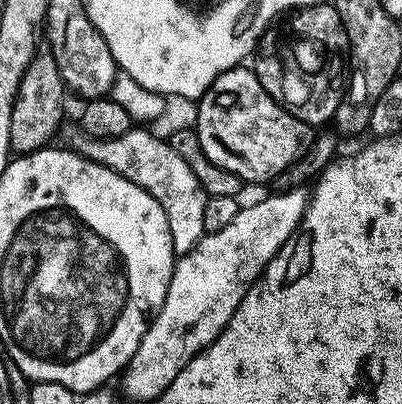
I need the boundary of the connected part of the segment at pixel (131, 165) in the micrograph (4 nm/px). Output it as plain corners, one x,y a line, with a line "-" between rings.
130,127
127,132
118,137
112,137
106,141
99,141
96,137
78,136
76,152
81,153
85,157
90,157
93,161
99,161
111,171
115,171
119,175
123,175
131,183
135,183
139,187
143,187
143,191
147,191
159,203
159,207
163,207
163,211
167,215
167,227
171,227
171,243
173,244
174,254
180,255
191,251
199,244
206,231
203,227
203,207
205,206
206,192
205,188
199,183
199,179
195,179
195,171
191,171
191,167
187,167
187,163
183,163
183,159
179,159
179,155
175,155
175,151
169,145
168,140
164,136
156,137
153,133
148,133
145,127

